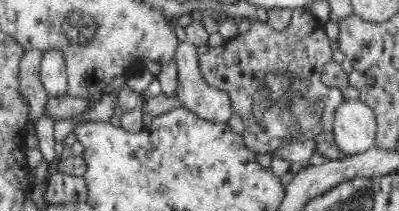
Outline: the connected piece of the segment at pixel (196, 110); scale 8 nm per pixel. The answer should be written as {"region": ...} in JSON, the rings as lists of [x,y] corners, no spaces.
{"region":[[[191,41],[178,42],[174,58],[178,64],[179,80],[174,95],[182,101],[182,108],[202,120],[226,123],[233,113],[229,93],[208,85],[202,78],[200,50]]]}

